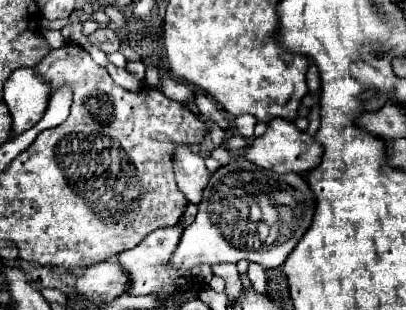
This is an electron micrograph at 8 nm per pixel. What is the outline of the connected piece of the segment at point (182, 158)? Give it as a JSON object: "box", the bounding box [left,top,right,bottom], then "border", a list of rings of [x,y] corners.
{"box":[173,144,209,204],"border":[[[177,144],[177,148],[173,148],[173,170],[179,190],[189,202],[197,204],[201,200],[201,190],[209,180],[205,158],[191,146]]]}

